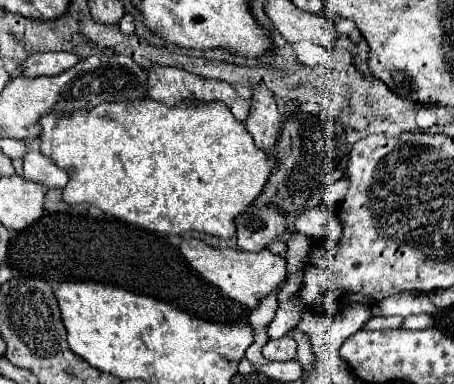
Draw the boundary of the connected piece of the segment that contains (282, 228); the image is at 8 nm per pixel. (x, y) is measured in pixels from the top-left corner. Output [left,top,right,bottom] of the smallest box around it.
[235,205,287,251]

